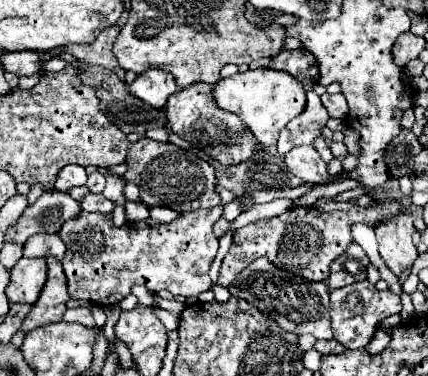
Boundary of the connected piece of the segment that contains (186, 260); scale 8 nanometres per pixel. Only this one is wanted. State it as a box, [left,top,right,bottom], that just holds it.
[60,205,222,307]

